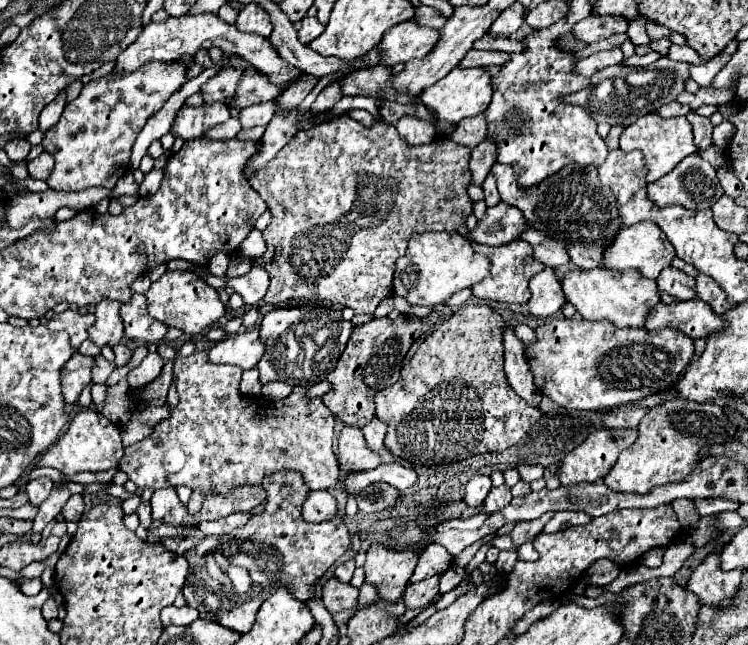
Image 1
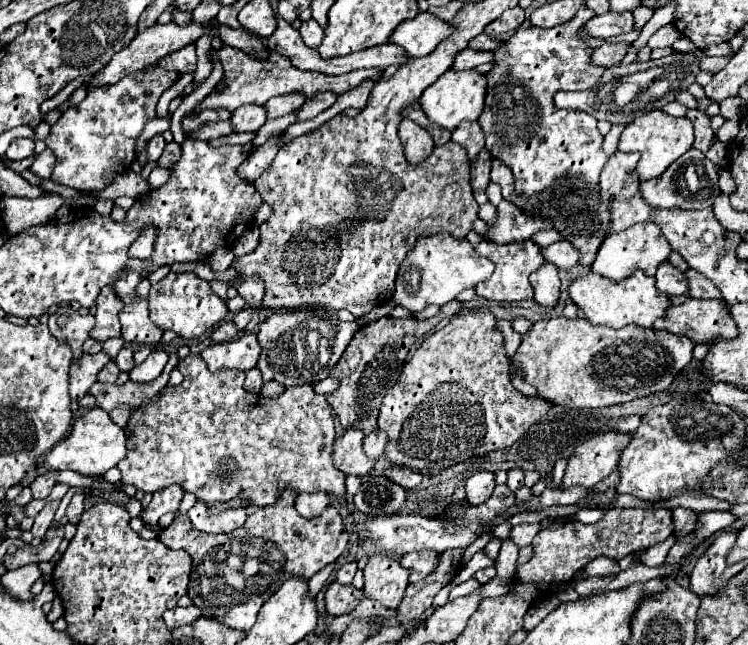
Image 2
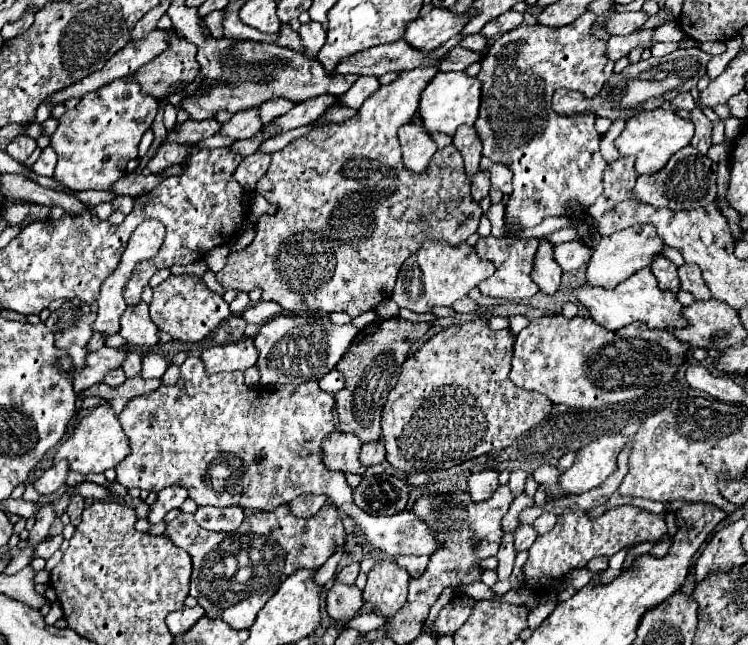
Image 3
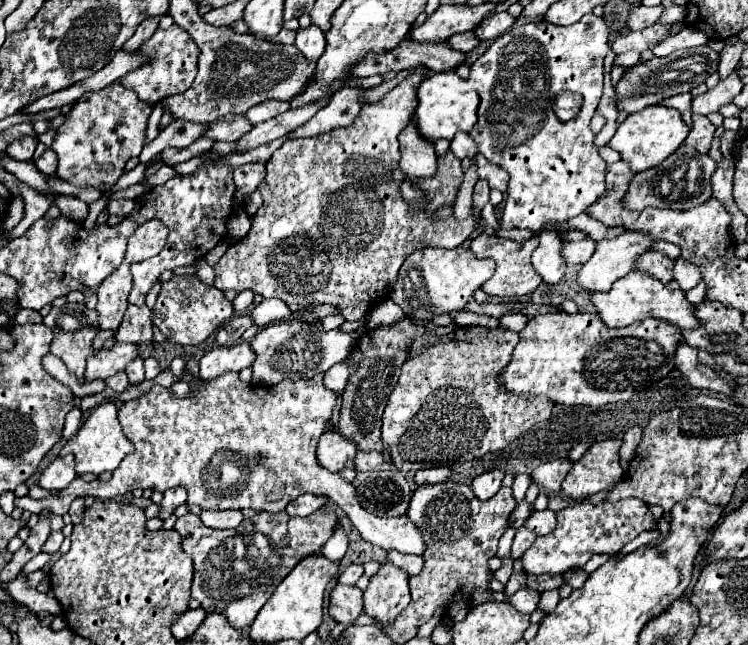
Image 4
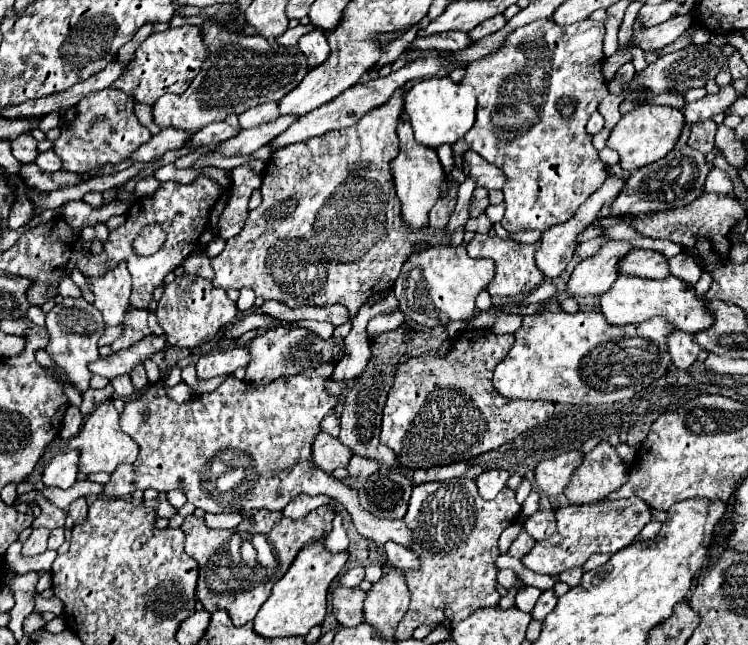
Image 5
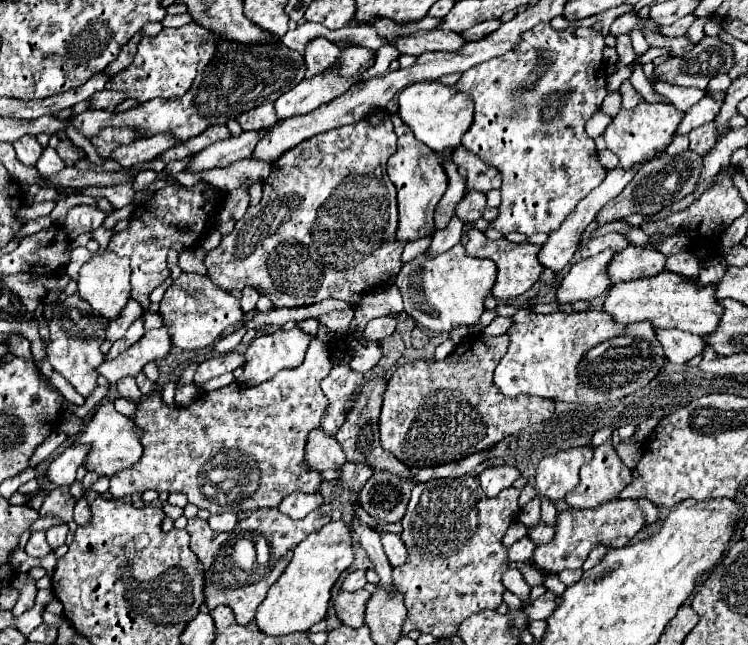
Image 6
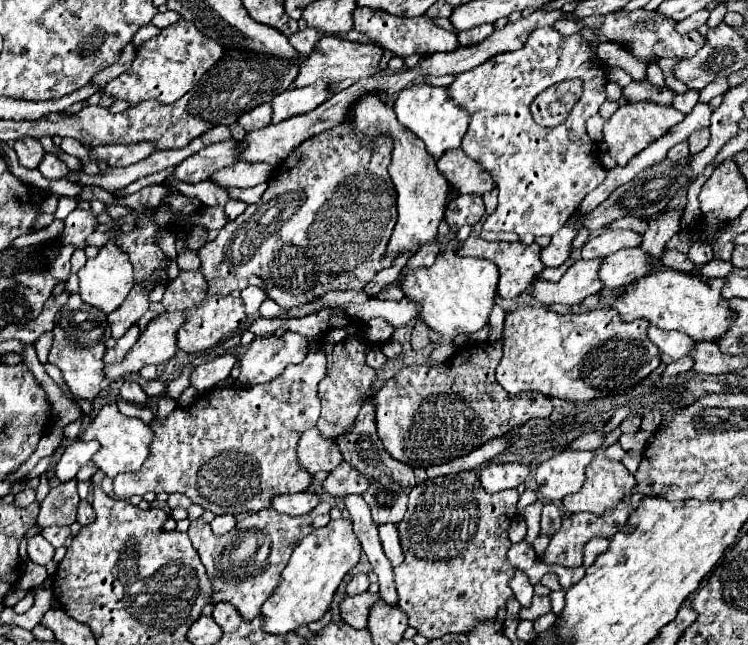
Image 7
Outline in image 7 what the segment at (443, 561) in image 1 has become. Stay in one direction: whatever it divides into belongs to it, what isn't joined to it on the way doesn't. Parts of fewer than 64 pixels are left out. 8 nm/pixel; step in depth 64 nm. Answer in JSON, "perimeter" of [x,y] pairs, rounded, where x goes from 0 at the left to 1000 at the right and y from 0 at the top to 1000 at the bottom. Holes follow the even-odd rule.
{"perimeter":[[[511,812],[511,816],[505,816],[505,828],[508,828],[508,840],[511,840],[511,850],[513,850],[513,859],[519,862],[524,878],[537,874],[540,859],[537,859],[537,850],[535,850],[529,816],[527,812]]]}

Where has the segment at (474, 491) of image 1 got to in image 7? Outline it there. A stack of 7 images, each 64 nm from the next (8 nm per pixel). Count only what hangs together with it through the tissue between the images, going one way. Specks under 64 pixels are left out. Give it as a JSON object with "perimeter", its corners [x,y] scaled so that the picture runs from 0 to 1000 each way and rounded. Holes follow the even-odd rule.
{"perimeter":[[[655,719],[642,732],[642,747],[652,766],[676,757],[693,757],[706,738],[706,719]]]}

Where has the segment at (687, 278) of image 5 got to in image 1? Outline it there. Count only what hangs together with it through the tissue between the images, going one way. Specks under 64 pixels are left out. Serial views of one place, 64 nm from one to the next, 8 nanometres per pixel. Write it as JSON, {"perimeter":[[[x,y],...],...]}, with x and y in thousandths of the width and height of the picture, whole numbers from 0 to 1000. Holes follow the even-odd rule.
{"perimeter":[[[930,428],[930,459],[947,471],[952,471],[952,478],[963,487],[973,484],[979,478],[979,471],[973,471],[971,456],[965,453],[965,447],[960,447],[960,440],[955,440],[955,434],[949,434],[949,428]]]}

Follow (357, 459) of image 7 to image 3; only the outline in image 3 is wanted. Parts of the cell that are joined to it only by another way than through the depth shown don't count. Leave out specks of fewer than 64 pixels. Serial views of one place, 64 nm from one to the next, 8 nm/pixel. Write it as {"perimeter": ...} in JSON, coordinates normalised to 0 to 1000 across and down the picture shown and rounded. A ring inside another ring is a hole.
{"perimeter":[[[540,493],[500,499],[492,509],[481,512],[473,524],[465,546],[457,552],[457,558],[449,564],[455,577],[463,583],[463,598],[449,608],[449,629],[452,629],[452,651],[455,667],[476,673],[484,688],[505,685],[508,679],[508,645],[511,633],[519,620],[521,605],[532,592],[535,571],[540,558],[545,555],[545,543],[551,530],[564,524],[572,515],[570,499],[548,499]]]}

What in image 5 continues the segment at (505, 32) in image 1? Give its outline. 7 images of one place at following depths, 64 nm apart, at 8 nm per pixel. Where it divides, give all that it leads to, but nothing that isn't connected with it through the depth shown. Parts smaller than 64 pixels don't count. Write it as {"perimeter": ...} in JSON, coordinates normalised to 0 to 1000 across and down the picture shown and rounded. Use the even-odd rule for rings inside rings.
{"perimeter":[[[660,25],[660,28],[655,28],[655,31],[647,31],[647,34],[639,37],[636,43],[631,43],[631,50],[628,50],[626,56],[628,56],[631,65],[636,65],[636,62],[642,62],[644,56],[652,56],[652,53],[660,53],[660,50],[671,47],[674,40],[676,40],[674,25]]]}

